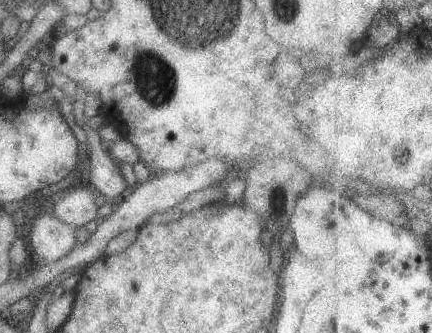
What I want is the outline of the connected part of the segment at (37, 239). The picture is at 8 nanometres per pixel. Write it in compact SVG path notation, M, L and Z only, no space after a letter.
M40 211L31 219L27 242L45 261L57 261L76 245L75 229L61 223L52 213Z

